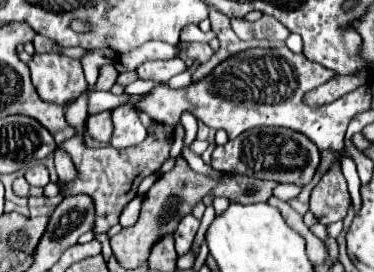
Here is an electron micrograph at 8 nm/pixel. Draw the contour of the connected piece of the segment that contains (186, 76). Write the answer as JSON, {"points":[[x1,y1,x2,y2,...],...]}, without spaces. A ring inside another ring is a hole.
{"points":[[198,61,194,63,191,67,190,70,187,70,181,74,173,76,168,82,168,86,172,89,178,89,178,88,183,88,186,86,189,86,192,82,192,70,196,68,200,64]]}

